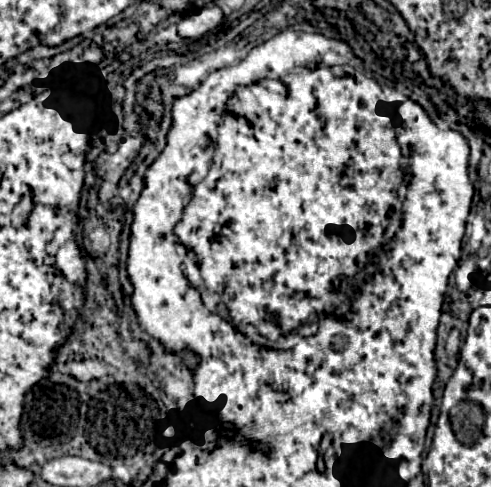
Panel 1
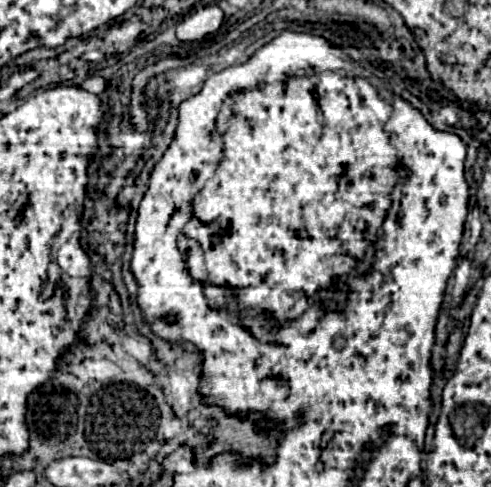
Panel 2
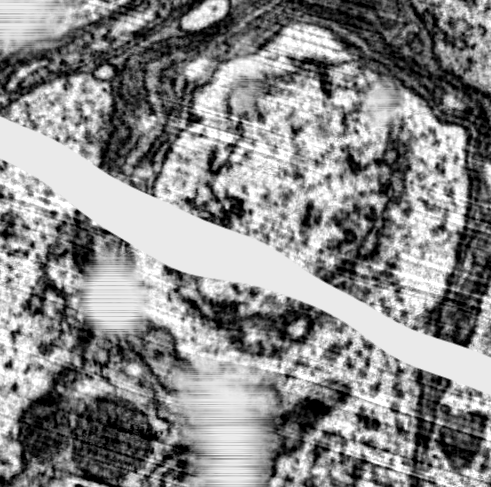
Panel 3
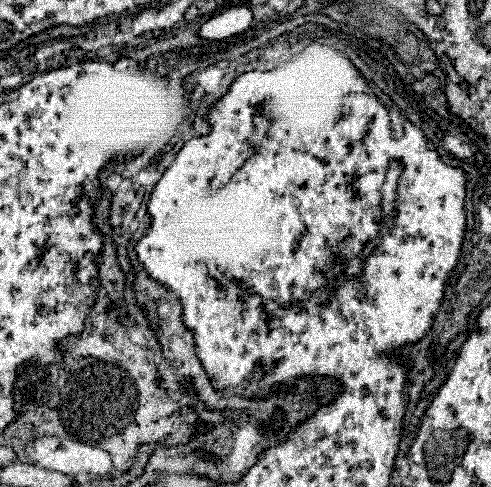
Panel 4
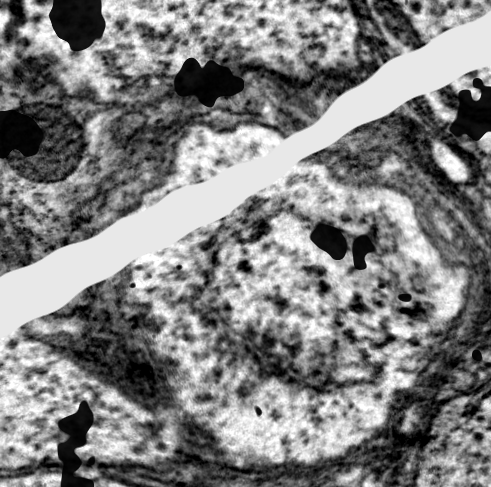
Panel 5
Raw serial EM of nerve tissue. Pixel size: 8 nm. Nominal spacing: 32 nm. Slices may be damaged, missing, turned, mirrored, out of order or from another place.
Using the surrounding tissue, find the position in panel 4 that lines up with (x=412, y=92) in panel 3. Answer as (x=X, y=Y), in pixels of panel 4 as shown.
(x=421, y=129)

